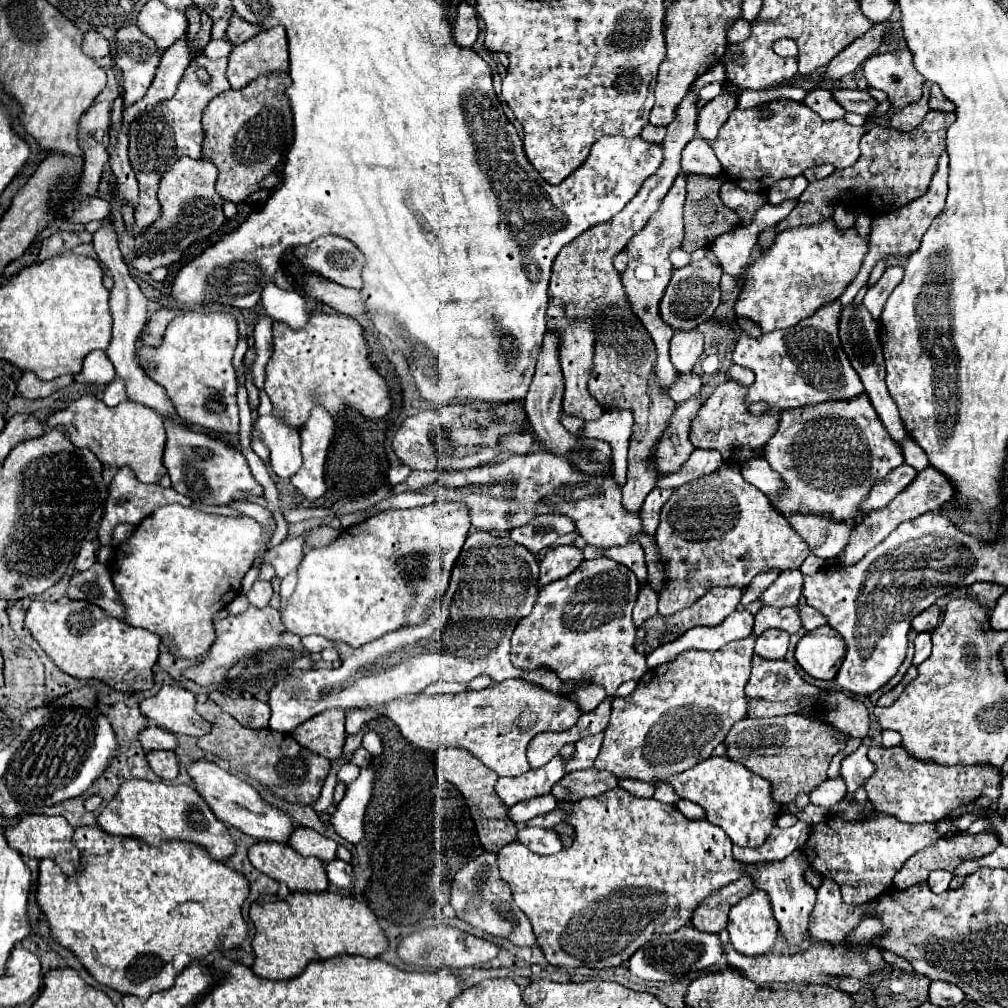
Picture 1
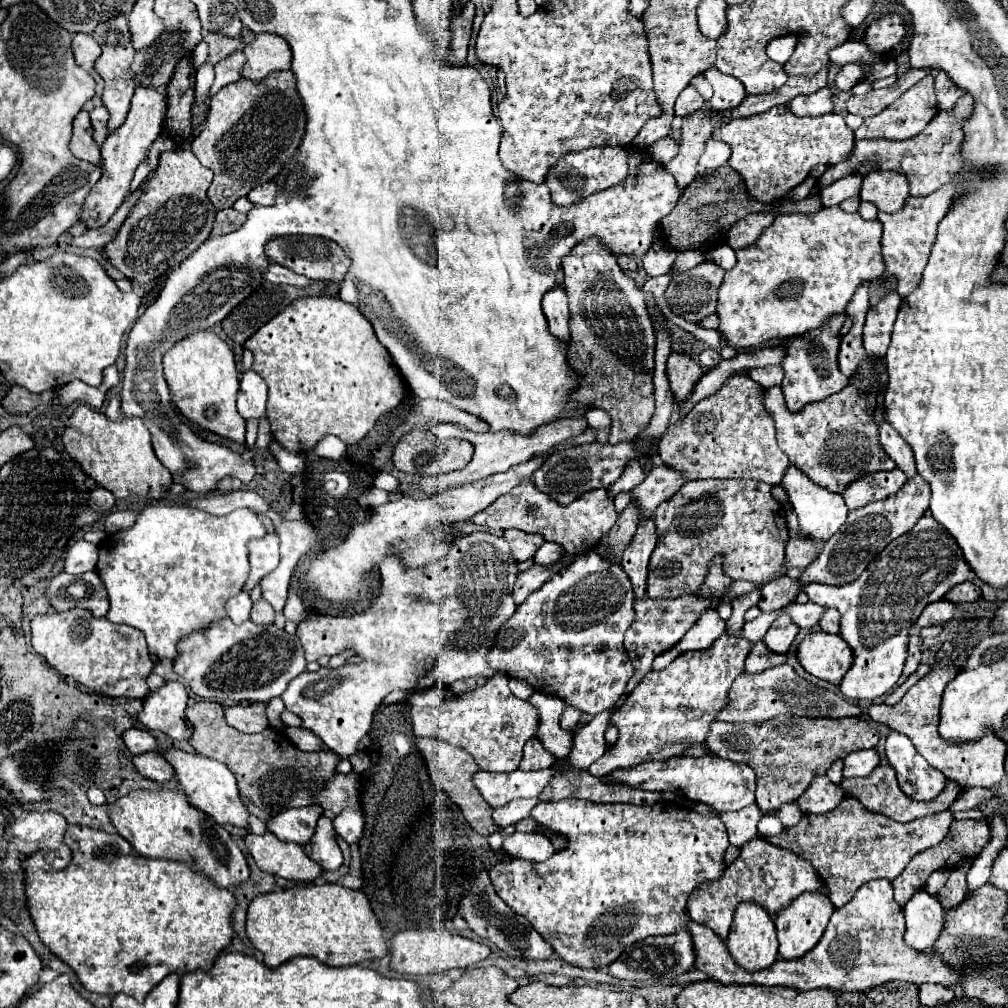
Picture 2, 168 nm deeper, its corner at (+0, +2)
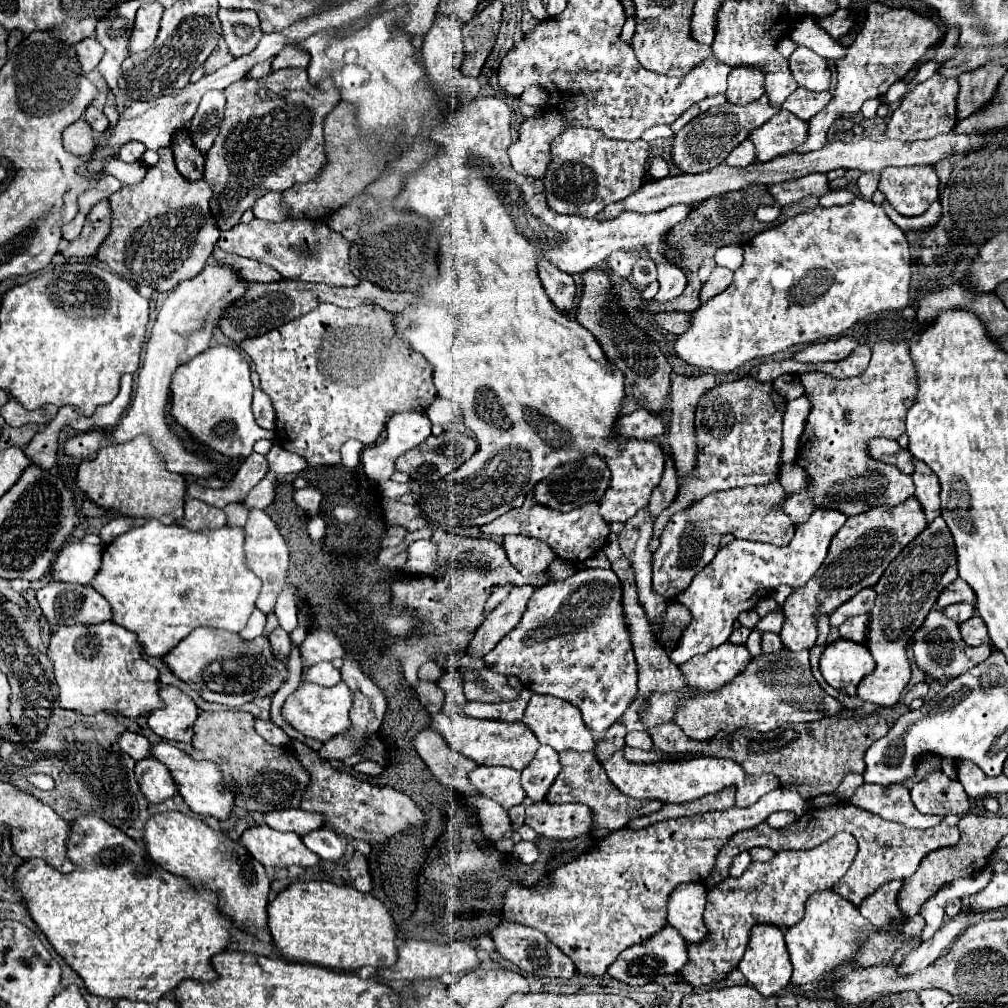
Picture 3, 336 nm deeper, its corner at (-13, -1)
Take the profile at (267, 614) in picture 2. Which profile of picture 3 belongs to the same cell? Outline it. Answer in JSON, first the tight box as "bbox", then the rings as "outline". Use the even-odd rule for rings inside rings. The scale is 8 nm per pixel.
{"bbox":[269,627,291,659],"outline":[[[277,627],[271,635],[269,635],[269,641],[273,645],[273,655],[275,659],[287,659],[291,655],[291,641],[289,641],[289,633],[283,631],[281,627]]]}

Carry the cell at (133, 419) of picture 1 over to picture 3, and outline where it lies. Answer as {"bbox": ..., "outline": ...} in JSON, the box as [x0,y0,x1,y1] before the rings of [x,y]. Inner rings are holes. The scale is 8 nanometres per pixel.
{"bbox":[77,435,187,523],"outline":[[[139,435],[123,445],[115,443],[99,449],[95,459],[79,465],[77,487],[89,497],[91,503],[117,515],[161,519],[161,523],[177,523],[183,519],[187,483],[181,475],[165,469],[165,463],[151,447],[147,435]]]}

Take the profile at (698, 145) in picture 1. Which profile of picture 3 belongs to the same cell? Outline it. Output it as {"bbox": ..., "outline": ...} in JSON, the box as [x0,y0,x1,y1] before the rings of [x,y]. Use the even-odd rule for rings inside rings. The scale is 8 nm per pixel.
{"bbox":[727,139,757,167],"outline":[[[749,139],[745,141],[745,143],[741,143],[741,145],[737,145],[731,153],[729,153],[729,157],[727,157],[727,165],[731,165],[731,167],[747,167],[747,165],[751,165],[751,163],[755,163],[757,161],[757,151],[755,151],[755,147],[753,147],[753,143],[749,143]]]}

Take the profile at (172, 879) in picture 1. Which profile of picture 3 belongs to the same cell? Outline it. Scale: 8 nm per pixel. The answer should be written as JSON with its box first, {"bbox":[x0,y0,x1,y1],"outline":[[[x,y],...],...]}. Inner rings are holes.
{"bbox":[13,815,229,1003],"outline":[[[81,815],[75,821],[71,821],[69,825],[71,825],[71,829],[67,833],[65,847],[67,847],[67,857],[75,865],[75,871],[63,875],[63,873],[47,865],[42,859],[25,860],[23,861],[23,865],[13,875],[13,887],[19,889],[19,893],[23,897],[23,903],[27,907],[31,919],[39,925],[39,929],[45,933],[45,937],[49,939],[49,943],[53,945],[53,949],[63,957],[63,961],[83,979],[87,991],[93,993],[93,995],[97,995],[97,997],[109,997],[109,999],[121,999],[121,997],[125,997],[129,1001],[157,1003],[165,993],[173,991],[177,987],[177,983],[183,981],[183,979],[215,981],[217,973],[209,965],[211,957],[217,955],[217,953],[221,953],[227,947],[227,941],[229,941],[229,931],[227,931],[229,919],[225,919],[225,915],[217,909],[217,897],[213,897],[211,891],[193,889],[193,887],[189,887],[189,883],[185,879],[167,873],[163,867],[159,867],[157,863],[153,863],[153,859],[149,859],[149,853],[145,851],[145,847],[139,841],[127,837],[121,829],[113,827],[111,823],[105,823],[105,819],[101,819],[101,817]]]}

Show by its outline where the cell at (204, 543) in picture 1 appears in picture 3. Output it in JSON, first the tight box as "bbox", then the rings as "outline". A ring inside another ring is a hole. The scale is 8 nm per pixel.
{"bbox":[87,519,261,657],"outline":[[[151,519],[133,531],[119,535],[103,549],[103,563],[97,575],[87,583],[101,593],[113,611],[113,621],[137,635],[145,655],[161,657],[171,651],[197,627],[215,627],[239,633],[255,609],[261,591],[261,579],[245,565],[243,553],[245,533],[241,527],[221,527],[207,531],[187,531],[181,525],[163,525]]]}

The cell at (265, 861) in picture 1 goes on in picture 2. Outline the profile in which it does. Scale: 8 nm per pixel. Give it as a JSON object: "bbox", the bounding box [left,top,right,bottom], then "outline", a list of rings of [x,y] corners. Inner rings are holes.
{"bbox":[244,832,324,884],"outline":[[[266,832],[262,836],[248,834],[244,838],[244,844],[252,854],[256,866],[268,874],[310,884],[324,872],[320,864],[308,858],[302,846],[282,842],[272,832]]]}

